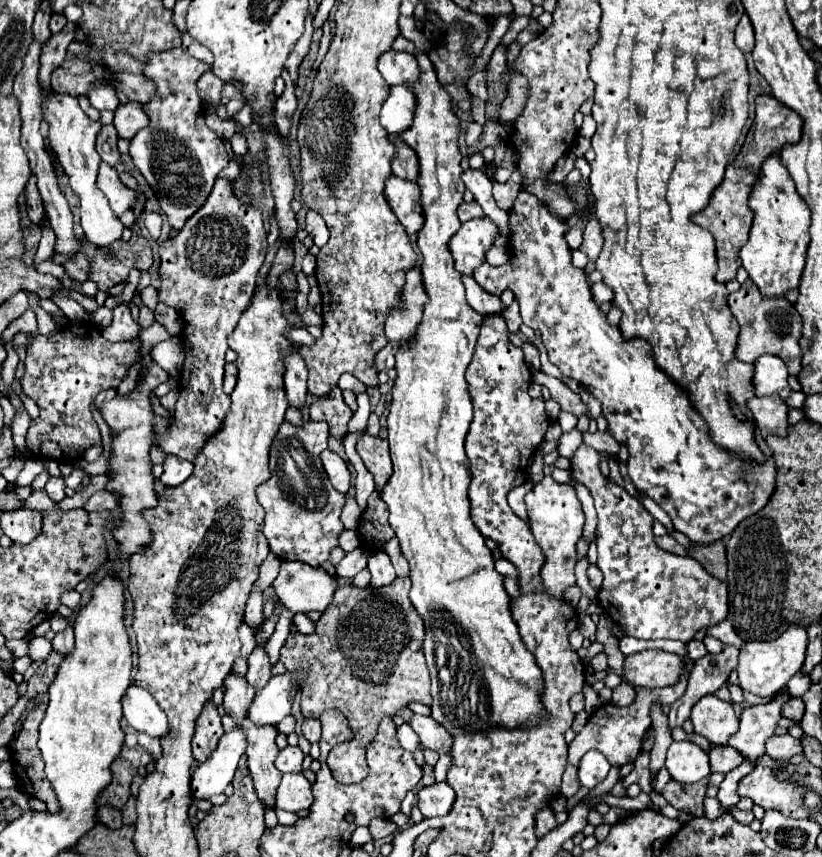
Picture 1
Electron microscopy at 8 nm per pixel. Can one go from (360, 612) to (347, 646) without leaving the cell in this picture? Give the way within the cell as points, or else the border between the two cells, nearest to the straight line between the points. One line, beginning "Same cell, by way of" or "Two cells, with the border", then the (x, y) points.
Same cell, by way of (351, 629)

